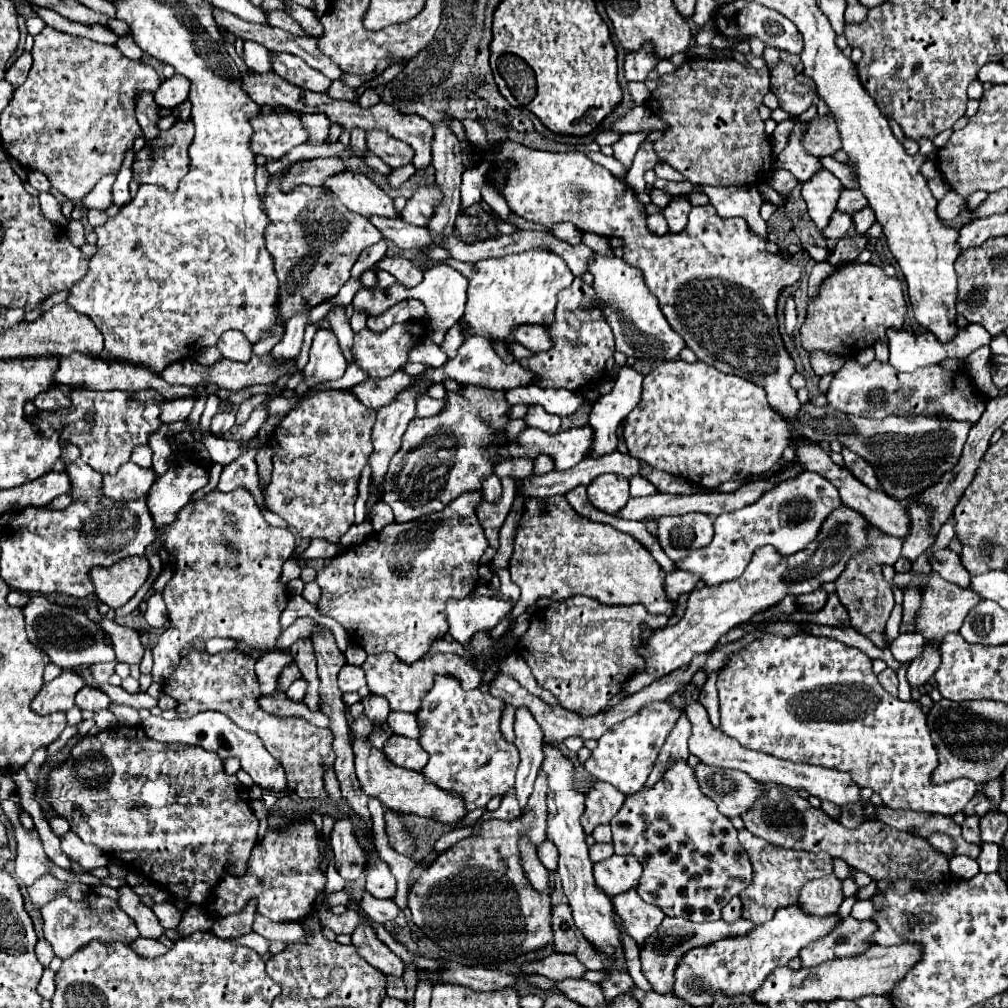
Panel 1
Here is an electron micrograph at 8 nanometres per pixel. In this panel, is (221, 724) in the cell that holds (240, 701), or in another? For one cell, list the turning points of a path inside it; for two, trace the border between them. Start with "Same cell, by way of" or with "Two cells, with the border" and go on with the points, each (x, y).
Two cells, with the border (176, 717), (186, 719), (194, 717), (197, 713), (210, 710), (224, 713), (239, 727), (257, 734), (261, 738), (265, 749), (281, 763), (285, 773)

